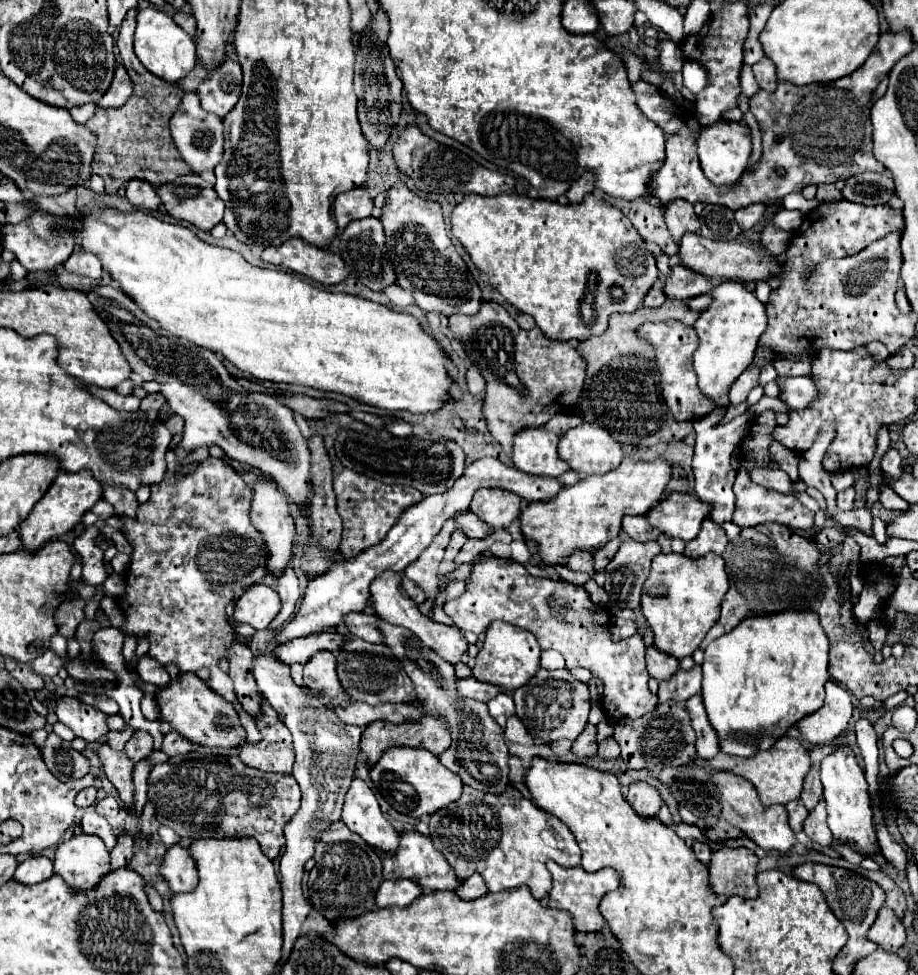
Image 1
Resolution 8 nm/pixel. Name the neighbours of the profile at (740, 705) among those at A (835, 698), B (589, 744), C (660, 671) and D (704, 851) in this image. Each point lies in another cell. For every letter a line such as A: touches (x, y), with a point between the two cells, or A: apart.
A: touches (818, 708)
B: apart
C: apart
D: apart

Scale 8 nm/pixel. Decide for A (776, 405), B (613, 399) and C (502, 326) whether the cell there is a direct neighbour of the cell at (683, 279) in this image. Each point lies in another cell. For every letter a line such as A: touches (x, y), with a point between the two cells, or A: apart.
A: apart
B: touches (678, 298)
C: apart

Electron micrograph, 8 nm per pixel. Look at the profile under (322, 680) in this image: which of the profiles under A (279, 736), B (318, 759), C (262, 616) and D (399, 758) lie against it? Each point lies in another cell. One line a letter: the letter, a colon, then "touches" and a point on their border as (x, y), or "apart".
A: apart
B: touches (325, 705)
C: apart
D: apart

